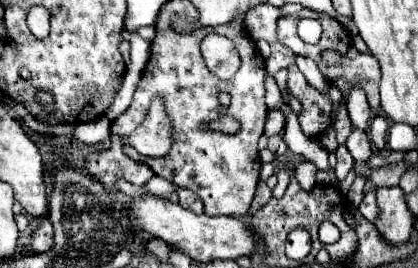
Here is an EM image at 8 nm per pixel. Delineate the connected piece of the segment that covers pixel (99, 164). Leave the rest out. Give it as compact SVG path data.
M113 136L111 148L85 156L87 172L91 176L95 176L107 188L107 192L119 192L119 188L117 188L119 178L123 178L135 186L143 186L145 182L149 182L155 176L153 170L149 170L149 166L143 166L143 164L131 160L123 152L123 144L125 144L123 138Z

